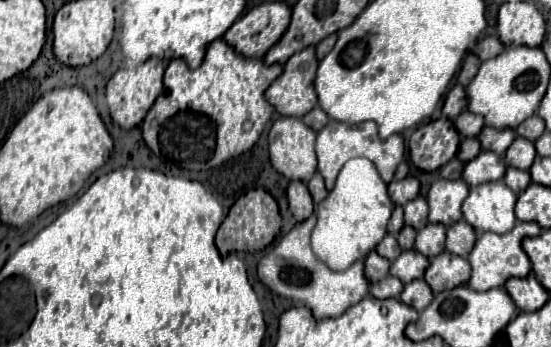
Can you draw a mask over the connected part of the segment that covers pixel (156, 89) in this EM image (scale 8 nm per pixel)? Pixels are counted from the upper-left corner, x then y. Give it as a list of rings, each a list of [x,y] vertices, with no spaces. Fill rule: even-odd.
[[[146,60],[144,64],[136,68],[122,68],[114,74],[114,78],[108,80],[106,86],[106,104],[112,114],[112,120],[120,128],[134,128],[138,126],[144,116],[148,114],[154,100],[162,94],[162,76],[164,76],[164,60]]]

